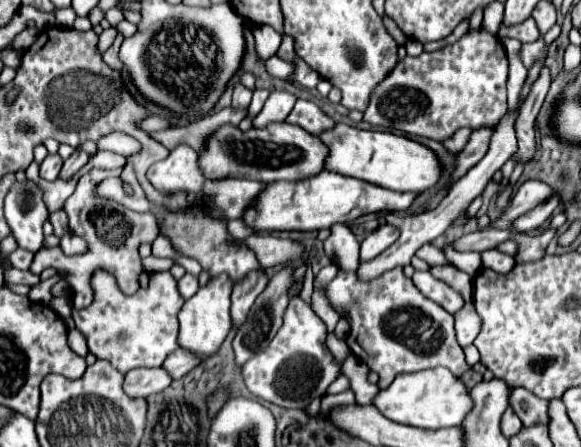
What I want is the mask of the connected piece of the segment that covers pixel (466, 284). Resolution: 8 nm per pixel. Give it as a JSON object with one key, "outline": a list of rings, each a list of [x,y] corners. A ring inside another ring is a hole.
{"outline":[[[434,266],[430,270],[436,278],[444,280],[448,286],[452,286],[454,290],[458,290],[464,300],[472,300],[472,276],[468,276],[466,272],[454,268],[454,266]]]}

